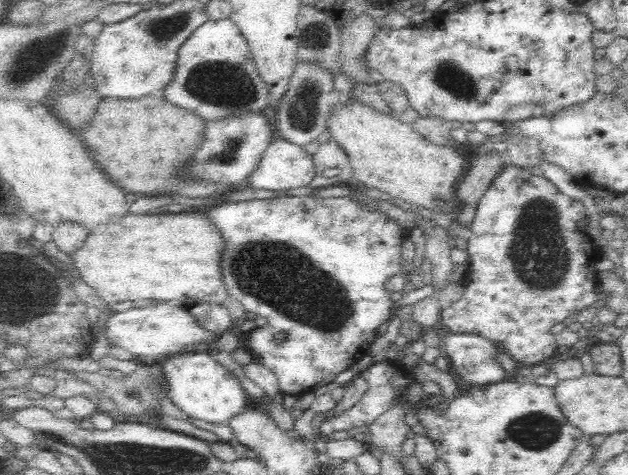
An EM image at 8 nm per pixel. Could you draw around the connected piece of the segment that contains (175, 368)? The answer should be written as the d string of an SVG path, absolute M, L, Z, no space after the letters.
M206 350L172 355L159 365L168 378L167 396L182 412L186 412L189 418L210 424L228 425L231 418L237 417L250 406L252 399L242 389L236 377L227 367L212 359Z

